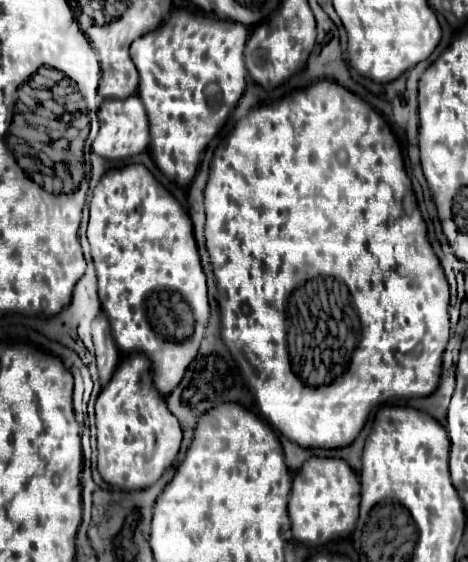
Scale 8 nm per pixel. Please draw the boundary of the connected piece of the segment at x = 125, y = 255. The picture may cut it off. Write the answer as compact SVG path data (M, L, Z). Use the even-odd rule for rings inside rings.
M141 163L107 171L93 191L89 211L87 239L97 269L101 307L111 323L113 337L123 351L147 353L153 361L157 391L169 395L195 359L209 319L207 283L193 237L193 223L177 199ZM159 291L179 293L189 303L195 329L185 341L165 339L149 325L145 301Z

